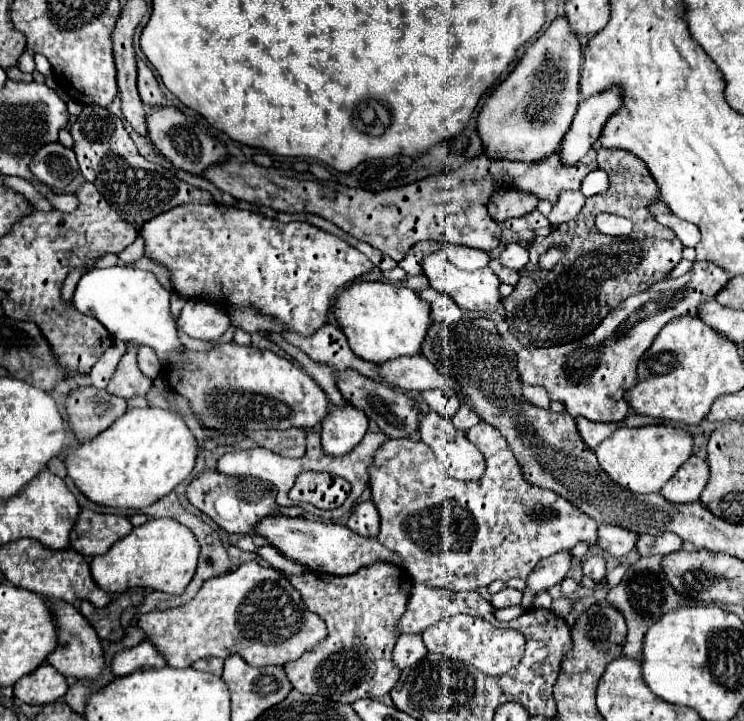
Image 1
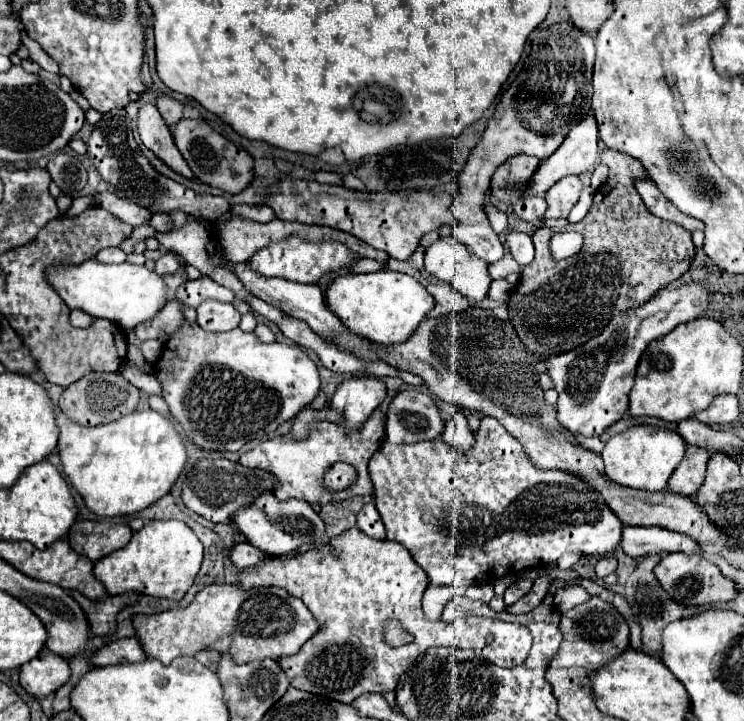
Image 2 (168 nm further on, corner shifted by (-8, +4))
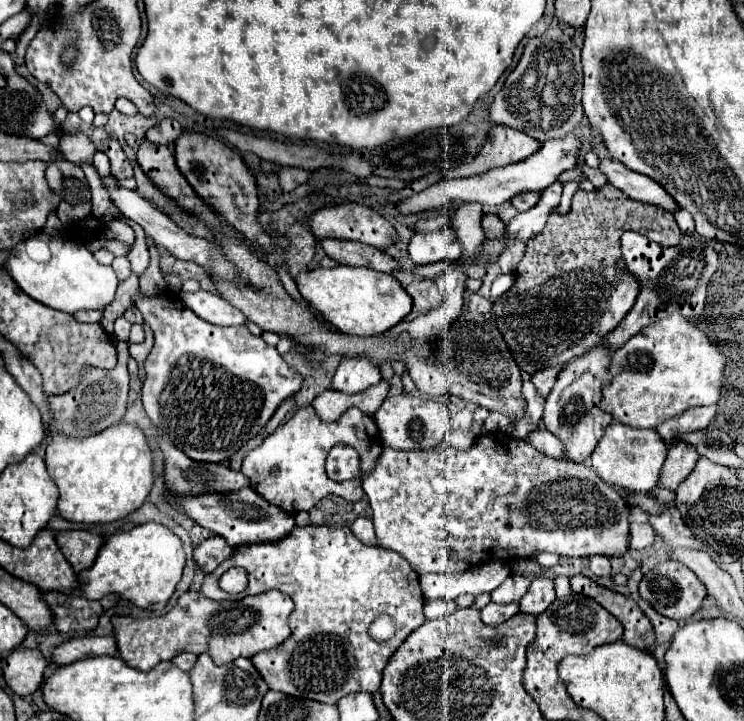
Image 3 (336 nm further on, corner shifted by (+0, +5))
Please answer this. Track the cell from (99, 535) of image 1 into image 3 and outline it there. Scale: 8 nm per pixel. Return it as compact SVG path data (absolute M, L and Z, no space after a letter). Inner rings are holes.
M85 529L77 531L61 531L57 533L57 545L73 565L75 573L89 569L103 545L103 537Z

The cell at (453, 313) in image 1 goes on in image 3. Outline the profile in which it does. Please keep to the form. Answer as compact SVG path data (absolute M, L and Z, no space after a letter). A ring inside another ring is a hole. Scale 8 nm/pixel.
M421 279L421 281L413 281L411 285L405 287L405 291L413 297L413 309L411 313L405 317L405 321L413 321L415 317L435 309L441 305L443 295L437 289L437 283L433 279Z

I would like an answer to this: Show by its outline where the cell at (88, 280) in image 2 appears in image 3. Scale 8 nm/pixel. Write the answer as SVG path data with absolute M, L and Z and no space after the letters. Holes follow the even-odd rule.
M39 233L13 247L13 255L3 265L17 285L39 303L67 313L83 309L105 309L115 299L119 287L111 265L101 265L77 237L49 237Z

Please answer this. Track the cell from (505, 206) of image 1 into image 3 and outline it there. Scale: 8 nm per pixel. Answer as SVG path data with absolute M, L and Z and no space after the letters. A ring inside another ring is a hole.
M495 125L495 127L491 127L487 143L479 151L479 155L469 163L459 165L457 169L451 169L449 179L469 177L469 173L473 173L473 175L487 173L489 169L497 169L497 167L505 167L505 165L523 161L525 157L535 153L539 147L541 147L541 143L537 139L531 139L529 135L519 133L511 127Z

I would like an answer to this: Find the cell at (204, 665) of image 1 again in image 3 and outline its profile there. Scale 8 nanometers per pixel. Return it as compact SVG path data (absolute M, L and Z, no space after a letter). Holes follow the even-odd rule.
M179 653L175 659L173 659L173 663L177 665L177 667L181 667L183 671L189 671L189 669L193 669L195 665L195 659L197 659L197 655L193 655L193 653Z

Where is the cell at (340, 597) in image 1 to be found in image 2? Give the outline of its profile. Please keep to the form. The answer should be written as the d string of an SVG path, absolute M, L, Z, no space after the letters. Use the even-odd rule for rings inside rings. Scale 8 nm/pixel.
M357 526L331 538L331 542L315 546L303 554L295 554L289 558L267 556L257 566L245 568L239 574L237 586L241 586L243 590L251 590L255 586L281 586L289 594L305 602L305 606L311 610L311 614L319 622L319 632L313 634L295 656L279 658L277 664L287 674L289 684L293 688L321 694L343 704L351 704L357 696L365 692L375 692L375 678L371 676L371 670L375 670L375 650L379 650L379 638L383 638L383 626L389 618L397 618L415 636L411 644L395 650L395 658L391 658L395 666L411 666L413 660L431 646L451 646L451 648L471 648L479 656L483 656L487 662L493 662L503 668L511 668L523 662L523 658L527 658L529 648L531 648L531 632L521 624L509 624L509 622L501 622L501 620L485 618L485 616L457 618L450 624L427 620L421 610L421 596L425 588L429 586L429 580L423 568L413 562L405 546L389 542L389 540L373 540L367 534L363 534Z

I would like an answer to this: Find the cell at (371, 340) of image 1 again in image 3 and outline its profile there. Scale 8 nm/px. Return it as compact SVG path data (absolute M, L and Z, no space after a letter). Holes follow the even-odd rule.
M339 265L335 269L319 267L313 271L301 271L297 277L297 289L327 321L331 321L335 329L359 337L387 333L409 315L413 305L411 295L391 273L371 271L367 267Z

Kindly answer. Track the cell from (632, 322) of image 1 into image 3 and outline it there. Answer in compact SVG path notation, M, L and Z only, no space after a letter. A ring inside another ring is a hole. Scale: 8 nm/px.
M599 343L585 355L575 357L575 361L565 363L559 371L555 387L547 395L543 423L547 431L551 431L563 441L567 459L575 463L583 463L593 453L605 427L613 421L609 413L599 409L599 401L603 395L601 389L607 383L607 365L611 365L611 353L613 349L607 343Z

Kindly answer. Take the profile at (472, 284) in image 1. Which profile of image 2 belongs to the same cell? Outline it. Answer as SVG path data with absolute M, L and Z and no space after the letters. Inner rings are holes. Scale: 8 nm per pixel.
M441 236L437 242L427 246L427 250L425 250L425 270L439 280L451 282L471 302L479 302L479 300L487 298L487 290L491 284L487 266L489 266L487 262L483 262L481 258L475 258L461 242L455 242L455 238L451 238L451 236Z

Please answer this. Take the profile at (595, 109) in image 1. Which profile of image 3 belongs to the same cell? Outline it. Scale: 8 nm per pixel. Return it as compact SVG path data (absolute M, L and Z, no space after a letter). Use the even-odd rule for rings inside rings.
M569 133L561 139L551 139L551 141L543 143L537 153L533 153L531 157L527 157L527 159L523 159L515 165L507 165L503 169L491 169L489 173L483 173L483 175L477 175L477 177L441 179L439 183L427 187L425 191L401 201L399 209L401 209L401 213L409 215L409 213L419 213L419 211L437 209L437 207L443 207L443 205L449 205L449 203L463 203L463 201L475 201L475 203L481 203L481 205L499 207L519 193L525 193L525 191L541 193L555 179L559 179L561 173L565 173L569 169L575 169L581 161L581 149L583 149L581 139L575 133Z

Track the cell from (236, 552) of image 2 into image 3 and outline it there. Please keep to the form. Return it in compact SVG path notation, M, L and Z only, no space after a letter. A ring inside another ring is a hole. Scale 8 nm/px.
M209 537L207 541L203 541L201 545L195 547L195 561L205 573L211 573L223 561L227 561L227 557L231 557L231 553L233 553L233 547L227 545L227 541L223 537Z

